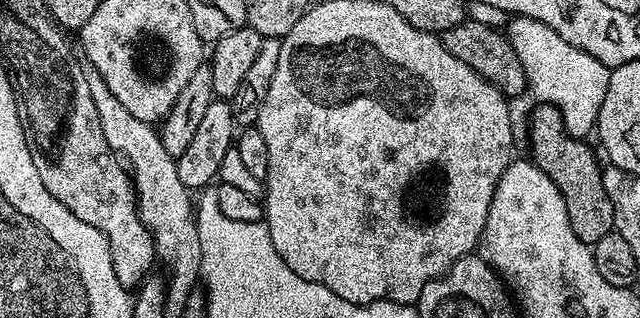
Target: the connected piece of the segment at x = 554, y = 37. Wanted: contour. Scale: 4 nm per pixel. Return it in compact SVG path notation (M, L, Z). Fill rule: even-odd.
M513 16L506 26L506 36L510 47L514 49L526 71L527 92L532 93L533 102L553 105L560 112L564 128L570 135L581 139L587 138L589 136L587 133L591 134L596 128L602 99L606 99L606 87L610 83L609 66L594 59L594 55L566 43L566 39L562 39L562 35L558 35L558 31L546 27L546 23L538 23L538 19Z

